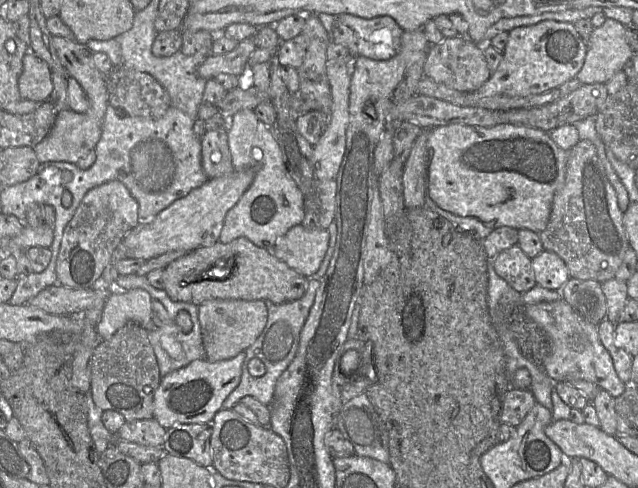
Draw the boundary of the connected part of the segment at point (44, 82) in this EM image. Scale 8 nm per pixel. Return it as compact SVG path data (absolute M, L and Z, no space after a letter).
M31 47L23 57L18 88L22 99L34 102L49 100L53 91L51 69L31 51Z

